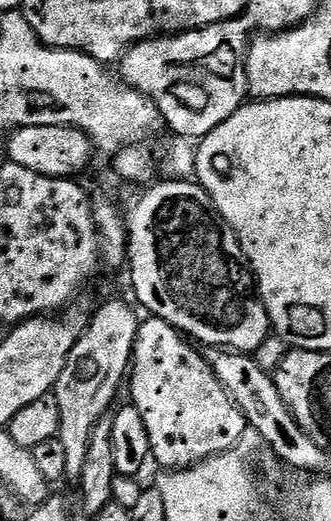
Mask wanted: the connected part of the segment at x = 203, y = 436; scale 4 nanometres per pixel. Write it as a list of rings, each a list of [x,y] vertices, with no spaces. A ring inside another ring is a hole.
[[[148,318],[137,330],[136,341],[132,347],[130,404],[138,410],[138,414],[142,414],[142,422],[146,422],[146,434],[152,447],[151,459],[155,463],[157,460],[164,470],[192,468],[212,456],[233,451],[239,445],[236,443],[243,438],[244,432],[249,431],[248,419],[244,417],[242,410],[228,397],[228,392],[222,382],[218,382],[214,370],[204,361],[203,355],[199,351],[195,352],[191,346],[193,347],[165,320]]]

